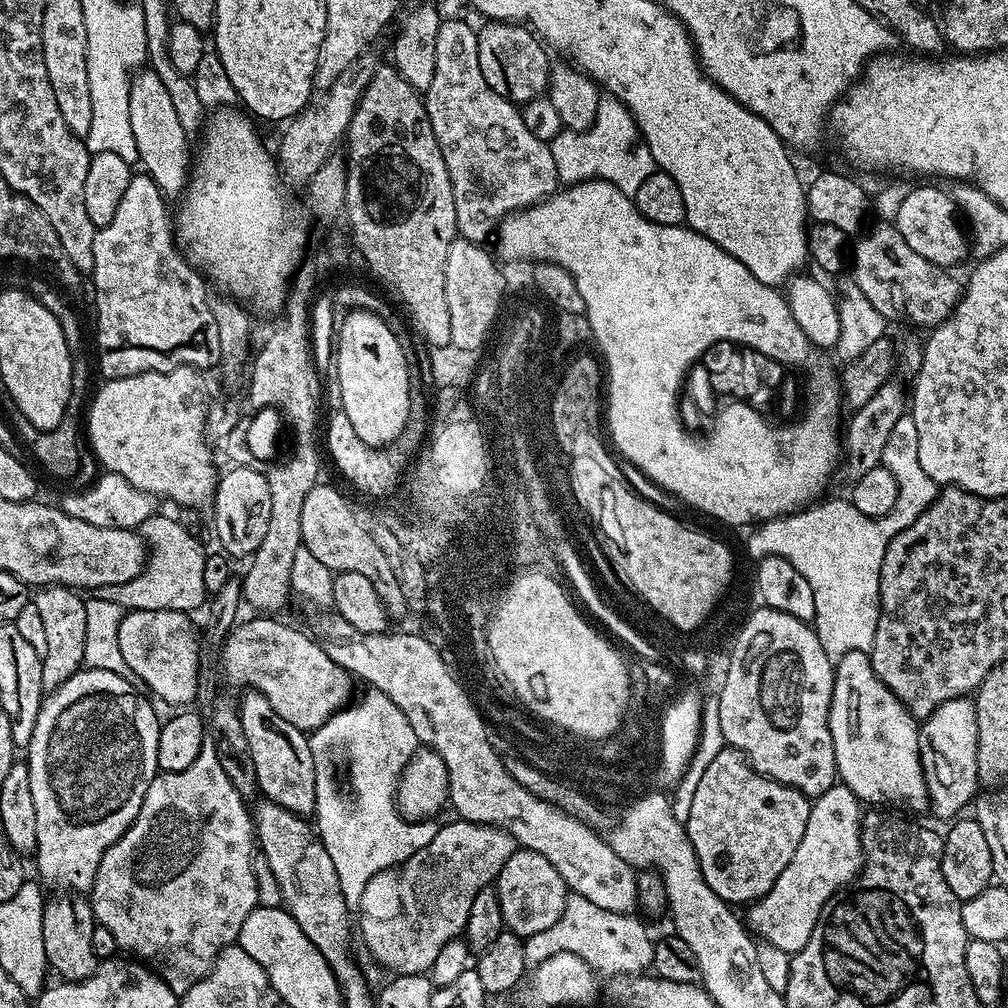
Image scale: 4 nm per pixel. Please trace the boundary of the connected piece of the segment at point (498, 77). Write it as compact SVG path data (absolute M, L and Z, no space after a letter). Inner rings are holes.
M488 20L484 24L477 29L478 66L490 88L515 104L543 97L551 83L552 65L545 43L530 28L518 22Z

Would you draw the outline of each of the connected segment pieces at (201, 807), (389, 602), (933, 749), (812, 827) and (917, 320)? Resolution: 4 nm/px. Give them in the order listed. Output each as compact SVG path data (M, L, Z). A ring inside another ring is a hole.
M206 738L198 758L186 770L160 772L150 782L146 798L134 822L106 850L94 878L90 893L92 914L99 927L114 934L117 949L124 948L129 957L143 962L170 986L177 998L202 982L220 952L237 943L242 922L260 903L258 898L258 841L254 816L247 808L245 797L234 790L234 782L226 778L222 762L218 762L216 742Z
M317 482L310 490L310 494L306 494L306 502L302 505L302 538L301 545L310 550L310 554L314 554L314 558L318 558L318 562L334 566L336 572L353 572L354 574L362 574L371 584L374 590L378 590L378 594L382 598L382 602L386 606L388 615L399 614L404 610L404 591L398 586L395 578L393 567L390 566L389 559L382 554L381 547L376 543L373 533L362 521L356 517L354 509L348 505L348 500L336 488L331 488L325 482Z
M968 698L951 700L934 710L919 727L920 765L928 791L931 815L951 821L959 817L964 807L977 799L978 726L975 703Z
M835 783L826 794L812 800L810 822L806 834L794 850L794 858L778 882L760 900L747 905L746 924L753 937L770 943L789 954L795 954L810 942L810 934L822 914L822 906L845 886L851 885L864 866L864 851L860 841L862 801L842 783Z
M895 223L876 224L869 236L863 236L857 244L855 241L850 252L850 276L885 322L905 320L923 330L931 330L948 319L962 291L961 281L956 281L951 271L922 258L922 254L915 252L906 238L898 234Z

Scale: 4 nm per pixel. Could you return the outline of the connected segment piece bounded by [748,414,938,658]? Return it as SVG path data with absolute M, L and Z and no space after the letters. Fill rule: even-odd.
M905 414L898 418L898 422L894 422L894 430L890 430L890 438L886 438L880 461L894 476L900 488L897 501L884 517L868 519L847 499L824 498L799 512L763 521L753 527L753 532L748 536L748 552L753 556L753 561L759 562L768 556L781 556L786 558L790 566L794 566L794 570L798 570L798 574L802 574L802 578L806 578L806 582L810 582L810 590L814 590L816 637L818 642L822 642L822 650L826 650L826 654L833 658L851 652L871 653L880 617L880 571L886 546L890 546L892 539L902 530L914 526L918 514L932 505L938 491L937 484L922 470L922 462L918 462L918 430L914 427L912 415Z

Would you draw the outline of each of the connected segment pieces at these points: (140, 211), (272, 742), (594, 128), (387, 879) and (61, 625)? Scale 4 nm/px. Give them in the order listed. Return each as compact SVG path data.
M147 174L133 175L130 186L126 186L126 194L122 194L122 203L114 213L110 226L99 229L94 238L94 266L90 273L92 284L96 287L96 348L100 351L100 372L108 380L116 380L119 376L137 376L143 372L169 372L175 368L198 368L209 370L220 364L220 347L218 346L218 322L214 322L212 300L208 296L209 285L203 276L185 260L176 246L174 220L170 208L164 205L165 193Z
M248 690L241 696L240 718L246 742L250 742L250 758L254 758L259 795L294 814L311 817L316 810L316 763L311 739L301 728L290 726L286 718L280 717L261 692Z
M615 98L601 99L596 120L585 132L563 130L551 140L550 147L554 154L556 179L564 186L581 184L584 180L608 180L618 190L622 190L622 194L635 197L638 186L642 186L642 182L646 182L646 178L650 178L650 174L657 171L654 158L650 154L648 147L644 145L640 129L637 128L630 110L621 100Z
M453 819L453 824L440 824L437 827L434 838L430 838L430 842L426 842L426 846L422 846L422 850L418 850L412 855L406 863L394 868L388 868L384 872L372 876L370 882L367 883L366 890L362 892L362 898L358 905L358 934L364 938L365 944L368 946L369 952L373 958L377 960L384 968L389 968L389 973L405 976L406 974L418 974L419 972L427 973L434 966L434 958L438 958L438 954L442 951L442 946L446 946L446 942L457 939L463 933L466 926L466 918L470 918L470 906L474 903L474 897L478 894L478 890L489 887L495 881L497 874L502 870L502 866L506 866L506 862L510 858L510 854L514 854L518 847L516 840L510 834L506 834L506 830L495 828L489 824L475 824L469 820Z
M44 586L35 593L34 602L38 606L38 615L42 617L46 633L46 654L41 656L42 686L45 693L50 693L66 678L85 667L84 655L86 654L86 604L85 597L79 591L63 586Z

